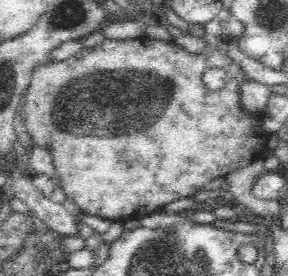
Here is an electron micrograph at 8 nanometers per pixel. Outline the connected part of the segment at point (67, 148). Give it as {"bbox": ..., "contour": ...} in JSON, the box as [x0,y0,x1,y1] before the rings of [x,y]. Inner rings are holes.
{"bbox":[19,35,270,223],"contour":[[[146,35],[127,40],[111,40],[105,38],[93,47],[85,47],[81,52],[67,60],[47,60],[41,63],[32,74],[30,86],[25,94],[25,102],[19,112],[22,119],[20,129],[25,130],[35,147],[45,147],[51,153],[51,161],[59,178],[59,184],[64,190],[66,200],[75,203],[82,212],[91,216],[101,216],[113,222],[124,223],[128,220],[145,220],[152,212],[162,210],[174,200],[194,196],[202,187],[213,178],[224,177],[227,173],[247,166],[255,159],[261,158],[265,151],[270,132],[263,129],[258,115],[245,115],[239,108],[239,86],[247,80],[247,73],[239,67],[239,63],[229,59],[225,51],[208,46],[202,54],[190,54],[180,49],[175,43],[165,43],[151,40]],[[207,68],[223,68],[231,80],[219,92],[211,92],[203,86],[201,76]],[[113,154],[131,154],[133,158],[111,158]]]}

